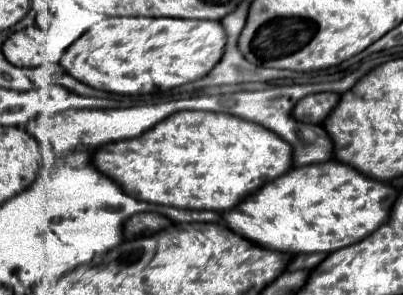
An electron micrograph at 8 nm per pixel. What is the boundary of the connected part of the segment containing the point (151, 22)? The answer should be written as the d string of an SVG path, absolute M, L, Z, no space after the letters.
M109 17L93 25L63 55L61 65L81 83L117 95L145 95L205 77L221 59L227 33L215 21L169 17Z

